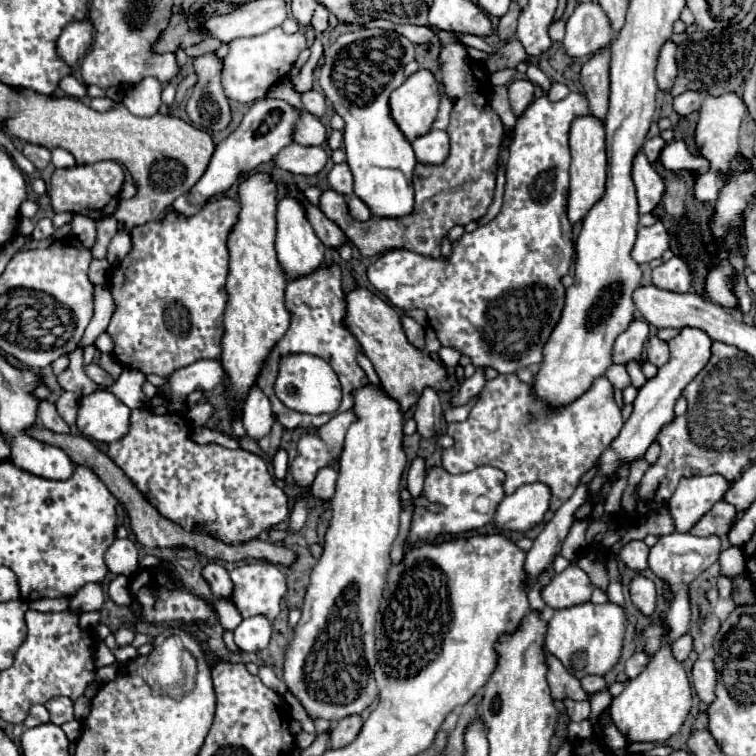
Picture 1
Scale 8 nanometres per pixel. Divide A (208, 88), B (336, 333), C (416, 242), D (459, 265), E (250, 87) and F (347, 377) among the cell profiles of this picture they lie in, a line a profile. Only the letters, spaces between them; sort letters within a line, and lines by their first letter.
A
B F
C
D
E

